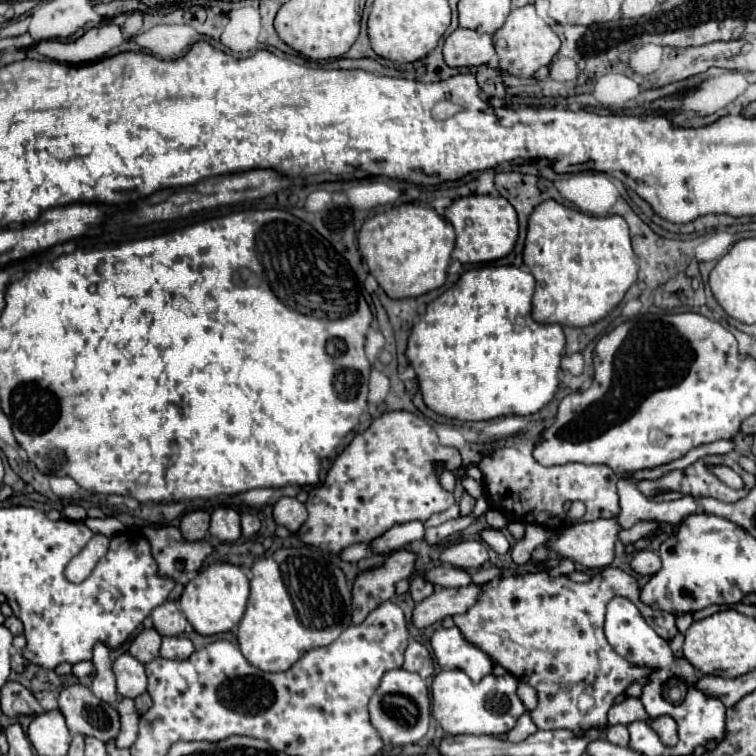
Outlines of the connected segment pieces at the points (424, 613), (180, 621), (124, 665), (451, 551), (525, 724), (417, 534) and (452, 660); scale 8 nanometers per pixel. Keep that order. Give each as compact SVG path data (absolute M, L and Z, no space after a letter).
M470 584L464 588L440 588L426 600L418 602L412 612L412 624L416 628L428 628L434 622L442 622L446 616L464 614L480 594L480 586Z
M164 602L152 612L154 628L162 636L180 636L186 628L186 616L182 614L178 602Z
M128 652L120 654L114 660L114 676L116 676L116 686L118 692L124 698L138 698L140 694L146 692L146 672L144 672L144 664L138 662L134 656L130 656Z
M464 540L464 542L458 542L450 548L446 548L440 556L442 562L448 562L456 568L480 568L488 562L488 552L484 548L482 542L474 542L474 540Z
M526 712L526 714L522 714L522 716L518 718L516 726L514 726L506 736L508 736L510 742L522 742L522 740L526 740L530 734L534 734L536 730L538 730L538 728L536 728L534 720L532 720L530 714Z
M406 522L406 524L396 524L386 534L378 536L372 542L372 548L374 548L374 552L390 554L390 552L402 548L404 544L410 544L410 542L422 540L422 538L424 538L424 524L422 522Z
M458 626L436 630L430 644L442 668L458 668L466 672L472 682L480 682L494 668L494 660L484 650L470 644Z

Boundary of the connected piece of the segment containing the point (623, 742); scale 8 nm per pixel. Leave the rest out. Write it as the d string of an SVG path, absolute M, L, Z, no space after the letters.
M622 724L608 726L606 740L610 740L612 744L618 744L618 746L628 746L628 730L626 730L626 726L622 726Z

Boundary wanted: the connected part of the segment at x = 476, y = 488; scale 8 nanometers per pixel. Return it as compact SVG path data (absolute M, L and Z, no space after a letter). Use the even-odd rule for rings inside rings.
M465 476L461 483L464 489L476 500L485 494L485 488L482 481L476 481L468 476Z

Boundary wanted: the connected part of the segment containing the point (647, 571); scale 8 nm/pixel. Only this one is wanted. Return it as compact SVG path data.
M640 550L632 558L632 570L640 576L652 576L660 570L660 566L662 566L662 560L658 552L652 552L652 550Z

